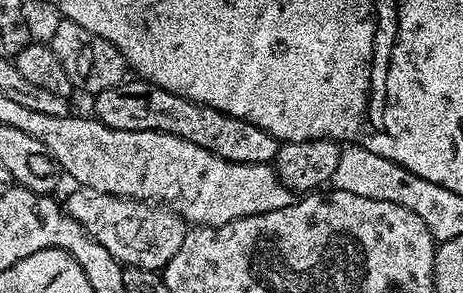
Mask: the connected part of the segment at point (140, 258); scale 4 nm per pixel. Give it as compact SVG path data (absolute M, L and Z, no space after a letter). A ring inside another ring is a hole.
M84 186L75 191L65 201L67 214L81 224L81 228L97 244L109 252L124 267L136 266L156 272L177 256L177 248L189 233L188 223L184 222L174 210L159 204L140 202L138 198L122 198L105 192L90 190Z

